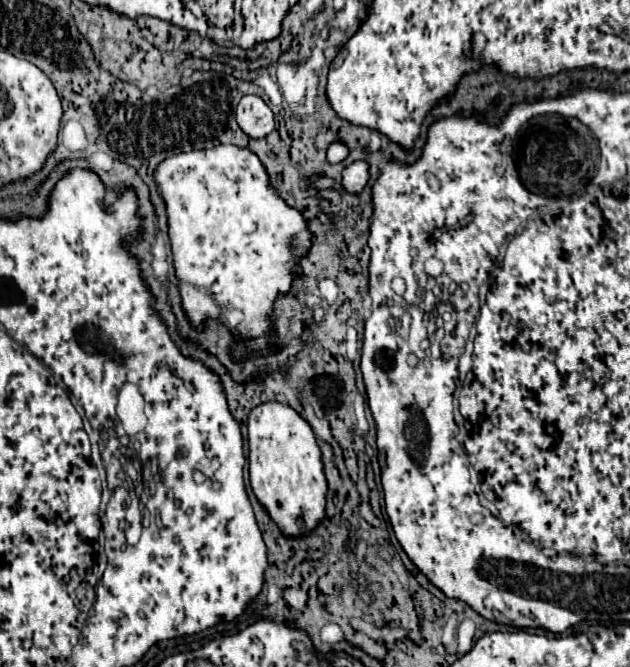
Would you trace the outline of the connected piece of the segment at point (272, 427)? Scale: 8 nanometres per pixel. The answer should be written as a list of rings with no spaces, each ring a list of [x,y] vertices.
[[[263,403],[249,413],[251,489],[285,537],[305,537],[325,519],[327,479],[321,449],[305,419],[281,403]]]

